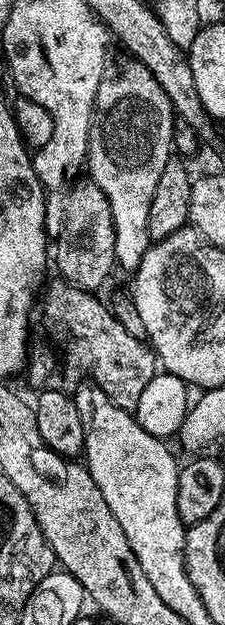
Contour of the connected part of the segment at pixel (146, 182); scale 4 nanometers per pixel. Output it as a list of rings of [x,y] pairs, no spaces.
[[[130,60],[127,63],[119,72],[118,78],[103,77],[102,83],[98,85],[90,127],[90,146],[86,149],[84,166],[87,171],[90,169],[89,181],[96,183],[100,192],[104,192],[108,208],[112,212],[114,261],[121,269],[123,266],[126,272],[133,272],[152,244],[148,232],[148,208],[152,208],[152,192],[156,192],[156,184],[160,180],[160,172],[164,172],[164,164],[172,161],[176,115],[164,88],[152,76],[152,72],[148,72],[148,68],[144,68],[144,64],[139,62]]]

